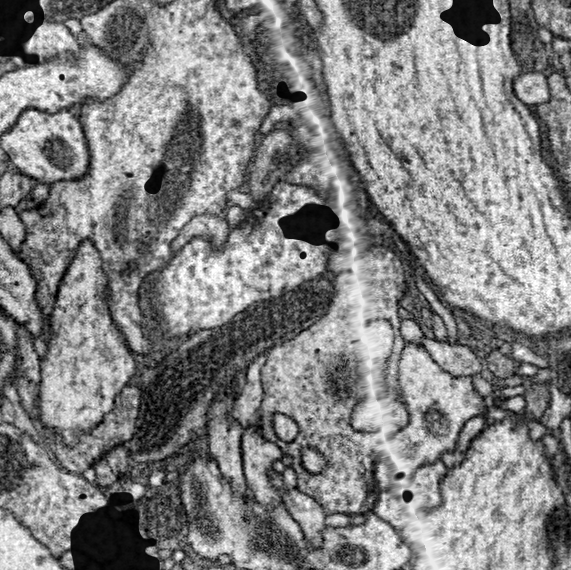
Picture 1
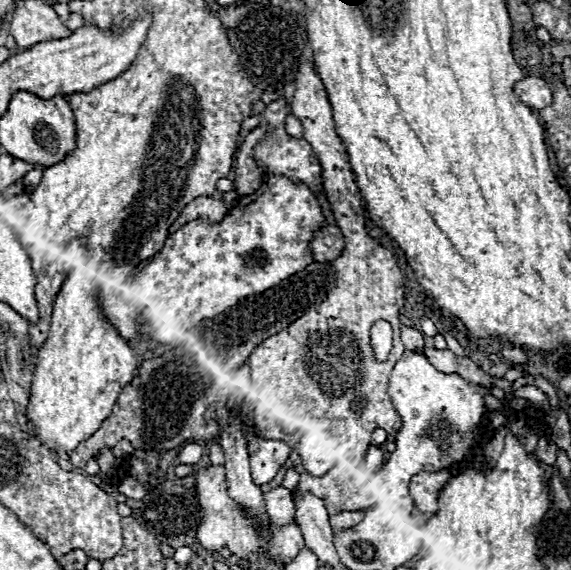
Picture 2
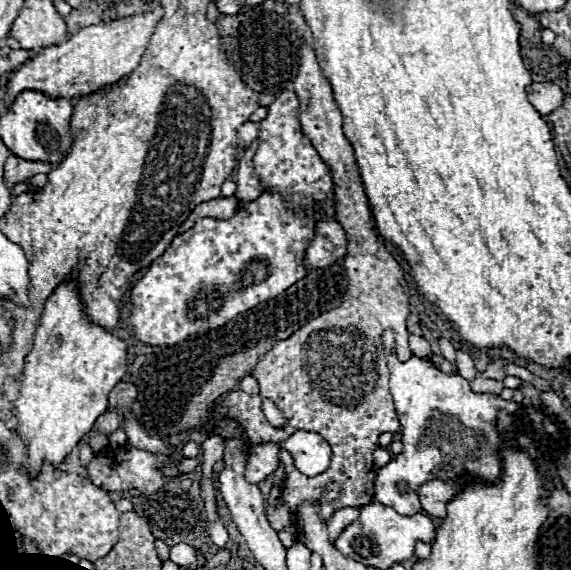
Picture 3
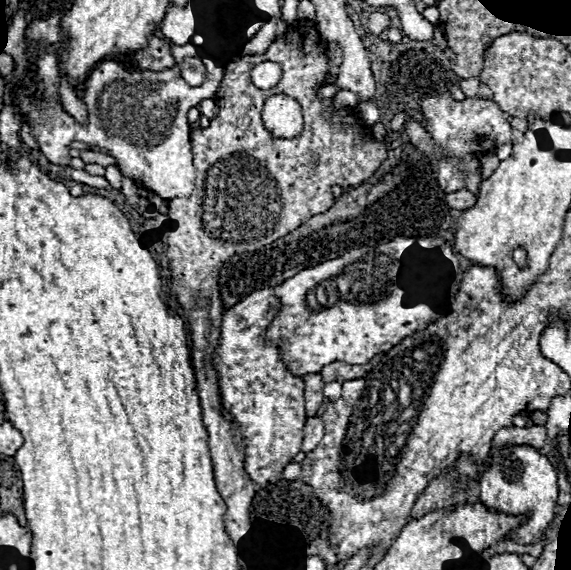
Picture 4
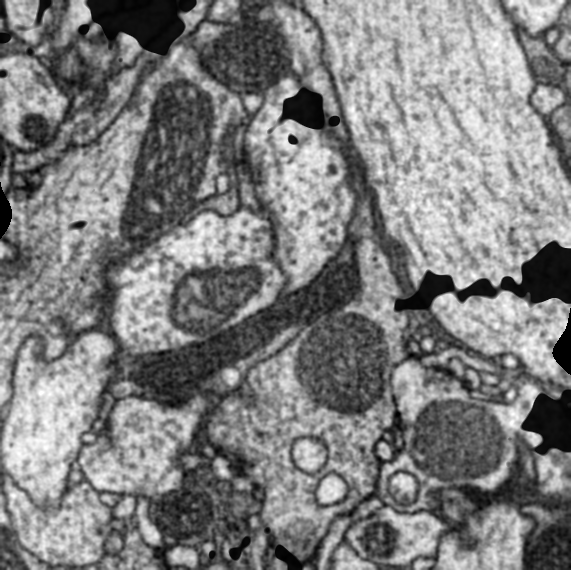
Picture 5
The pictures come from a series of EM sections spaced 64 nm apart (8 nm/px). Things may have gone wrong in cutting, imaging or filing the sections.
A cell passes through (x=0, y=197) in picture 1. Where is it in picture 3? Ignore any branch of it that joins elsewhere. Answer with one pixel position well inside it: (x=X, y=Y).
(x=16, y=170)

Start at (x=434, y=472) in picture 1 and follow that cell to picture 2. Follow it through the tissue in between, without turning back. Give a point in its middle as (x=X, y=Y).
(x=425, y=487)

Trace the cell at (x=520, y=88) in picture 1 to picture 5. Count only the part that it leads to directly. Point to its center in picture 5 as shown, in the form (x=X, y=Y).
(x=546, y=98)

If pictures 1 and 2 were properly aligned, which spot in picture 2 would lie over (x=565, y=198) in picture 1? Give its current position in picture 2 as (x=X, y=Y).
(x=562, y=202)

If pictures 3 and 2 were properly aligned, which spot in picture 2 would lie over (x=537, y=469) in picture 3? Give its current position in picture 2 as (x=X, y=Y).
(x=532, y=465)

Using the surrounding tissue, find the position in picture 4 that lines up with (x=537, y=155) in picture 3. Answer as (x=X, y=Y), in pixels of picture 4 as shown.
(x=20, y=384)

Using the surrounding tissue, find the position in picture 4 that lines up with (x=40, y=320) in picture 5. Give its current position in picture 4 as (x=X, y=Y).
(x=533, y=280)

